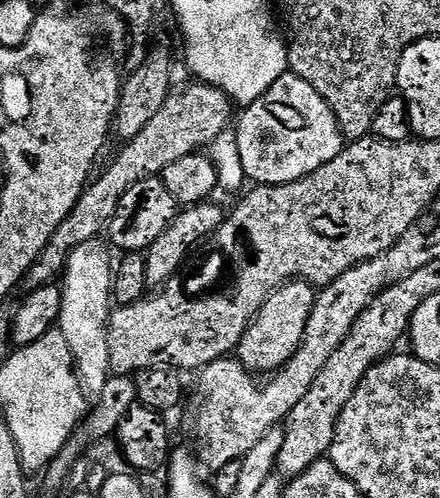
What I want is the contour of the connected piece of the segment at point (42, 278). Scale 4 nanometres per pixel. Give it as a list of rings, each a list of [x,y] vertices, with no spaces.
[[[191,85],[172,89],[165,104],[161,104],[160,110],[157,111],[157,116],[153,116],[153,120],[149,120],[149,124],[145,124],[145,128],[137,132],[137,136],[130,138],[124,145],[127,147],[112,160],[111,167],[88,185],[77,204],[73,204],[73,212],[69,212],[69,216],[61,220],[61,225],[58,226],[57,232],[53,232],[49,244],[45,244],[45,252],[41,252],[33,268],[29,268],[21,283],[24,291],[30,292],[52,285],[67,267],[73,248],[96,241],[106,231],[107,225],[113,220],[113,212],[117,212],[117,204],[121,204],[121,196],[125,196],[125,192],[133,188],[133,184],[160,177],[165,168],[181,160],[181,156],[206,151],[217,140],[217,136],[228,133],[233,122],[231,99],[215,86]]]

